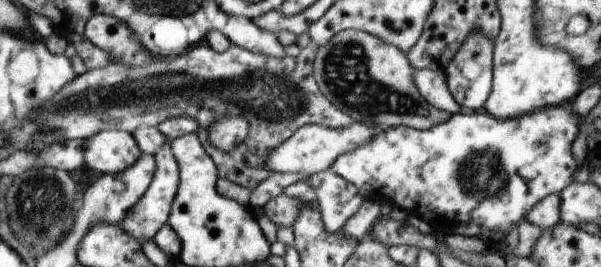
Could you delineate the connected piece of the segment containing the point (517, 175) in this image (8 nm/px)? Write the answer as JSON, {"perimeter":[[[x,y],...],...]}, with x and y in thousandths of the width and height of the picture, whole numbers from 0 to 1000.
{"perimeter":[[[912,401],[912,408],[902,408],[902,416],[889,416],[882,431],[869,431],[862,446],[842,446],[842,453],[839,446],[825,446],[825,438],[812,431],[809,416],[792,416],[785,431],[765,431],[765,423],[759,423],[745,453],[719,468],[709,491],[679,483],[679,476],[649,476],[642,491],[629,491],[602,551],[592,551],[582,573],[562,581],[562,596],[556,596],[556,610],[552,610],[549,633],[559,655],[566,655],[569,670],[576,670],[579,685],[586,685],[596,708],[596,723],[602,730],[606,753],[619,745],[619,753],[629,753],[629,760],[646,760],[646,768],[652,768],[652,783],[669,783],[669,790],[676,790],[686,813],[699,813],[699,820],[705,820],[719,850],[719,865],[735,873],[739,888],[745,888],[745,880],[795,888],[805,858],[835,858],[835,865],[845,865],[855,835],[862,843],[895,753],[902,753],[912,730],[928,730],[935,708],[942,708],[952,685],[952,648],[962,625],[958,625],[958,610],[955,610],[955,596],[948,581],[948,536],[955,528],[958,498],[962,498],[965,453],[968,446],[962,446],[958,431],[952,431],[945,401]]]}

